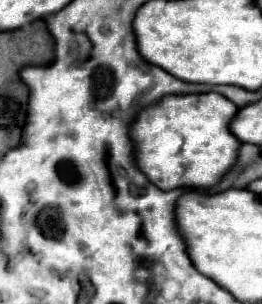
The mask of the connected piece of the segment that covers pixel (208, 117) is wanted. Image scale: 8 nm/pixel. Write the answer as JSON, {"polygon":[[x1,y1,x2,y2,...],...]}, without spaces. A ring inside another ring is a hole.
{"polygon":[[218,93,200,95,170,95,154,107,146,107,138,113,132,125,132,141,136,145,136,163,142,173,162,191,188,187,188,189,210,189,236,165,240,141,230,133,230,121,238,113,238,107]]}

